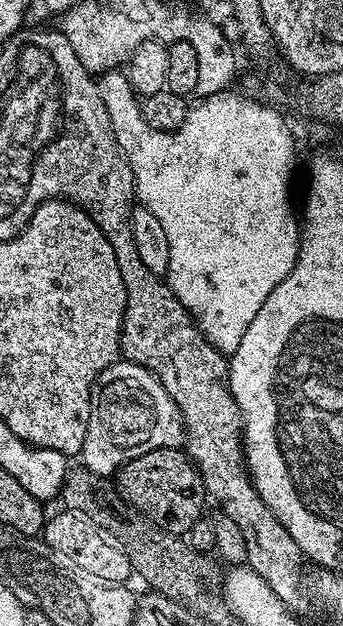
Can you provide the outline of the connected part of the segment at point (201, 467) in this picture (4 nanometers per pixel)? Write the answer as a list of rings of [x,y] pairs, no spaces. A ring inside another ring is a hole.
[[[64,33],[61,37],[40,37],[40,41],[56,41],[56,45],[52,45],[52,53],[56,53],[55,61],[60,61],[64,77],[68,77],[68,137],[64,137],[60,145],[47,145],[41,151],[41,158],[36,161],[36,181],[40,181],[43,186],[50,183],[57,190],[72,189],[72,193],[76,193],[76,197],[84,201],[84,209],[92,209],[92,213],[96,213],[99,229],[107,235],[110,245],[114,247],[119,270],[122,271],[123,285],[126,287],[126,307],[120,332],[120,352],[123,360],[132,361],[135,365],[141,365],[143,369],[149,369],[160,380],[184,420],[186,452],[196,464],[196,470],[200,472],[205,494],[211,500],[212,497],[216,500],[216,505],[220,508],[217,510],[223,516],[238,523],[243,537],[246,538],[247,568],[255,571],[268,584],[270,591],[278,595],[278,599],[293,603],[292,601],[300,597],[300,576],[304,573],[306,558],[301,553],[298,543],[294,543],[290,531],[282,527],[274,511],[266,507],[262,495],[258,495],[258,491],[252,485],[248,462],[244,460],[240,408],[232,398],[232,392],[228,390],[228,361],[225,354],[220,353],[204,338],[191,313],[184,309],[172,288],[163,278],[154,275],[139,258],[138,247],[135,246],[134,233],[130,226],[134,204],[132,172],[128,160],[124,158],[114,139],[110,115],[106,115],[106,103],[102,103],[100,98],[99,84],[94,80],[93,74],[89,73],[86,67],[82,67],[82,59],[78,59],[74,47],[70,47],[70,39],[66,39]],[[64,157],[80,157],[80,161],[64,161]]]

